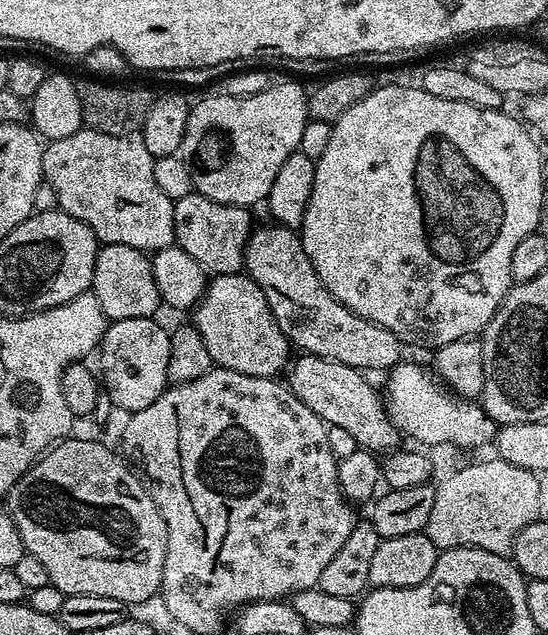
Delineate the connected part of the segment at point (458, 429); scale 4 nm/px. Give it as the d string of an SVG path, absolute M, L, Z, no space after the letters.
M403 361L391 367L384 387L386 412L403 436L411 435L418 443L438 447L442 439L454 447L482 447L496 434L496 424L477 402L461 398L449 390L429 370L418 363Z

